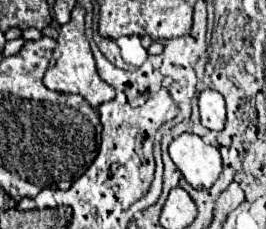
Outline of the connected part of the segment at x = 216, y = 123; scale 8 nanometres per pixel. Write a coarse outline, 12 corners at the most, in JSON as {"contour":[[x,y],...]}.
{"contour":[[215,89],[199,95],[201,125],[221,131],[225,99]]}

